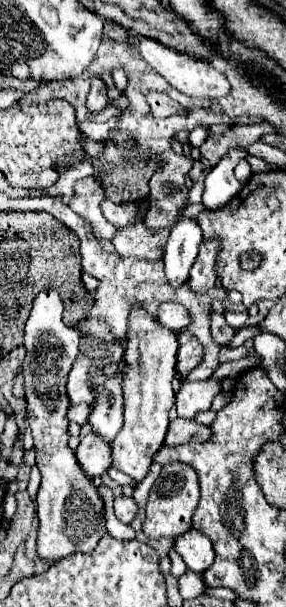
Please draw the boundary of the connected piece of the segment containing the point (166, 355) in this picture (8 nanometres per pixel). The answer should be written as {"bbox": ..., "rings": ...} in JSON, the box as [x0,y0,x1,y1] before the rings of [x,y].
{"bbox":[110,309,178,483],"rings":[[[142,309],[130,313],[128,329],[124,353],[124,359],[128,359],[128,377],[124,381],[124,427],[110,447],[112,467],[140,483],[148,475],[152,457],[162,447],[168,431],[168,411],[174,405],[172,379],[176,373],[178,337]]]}

